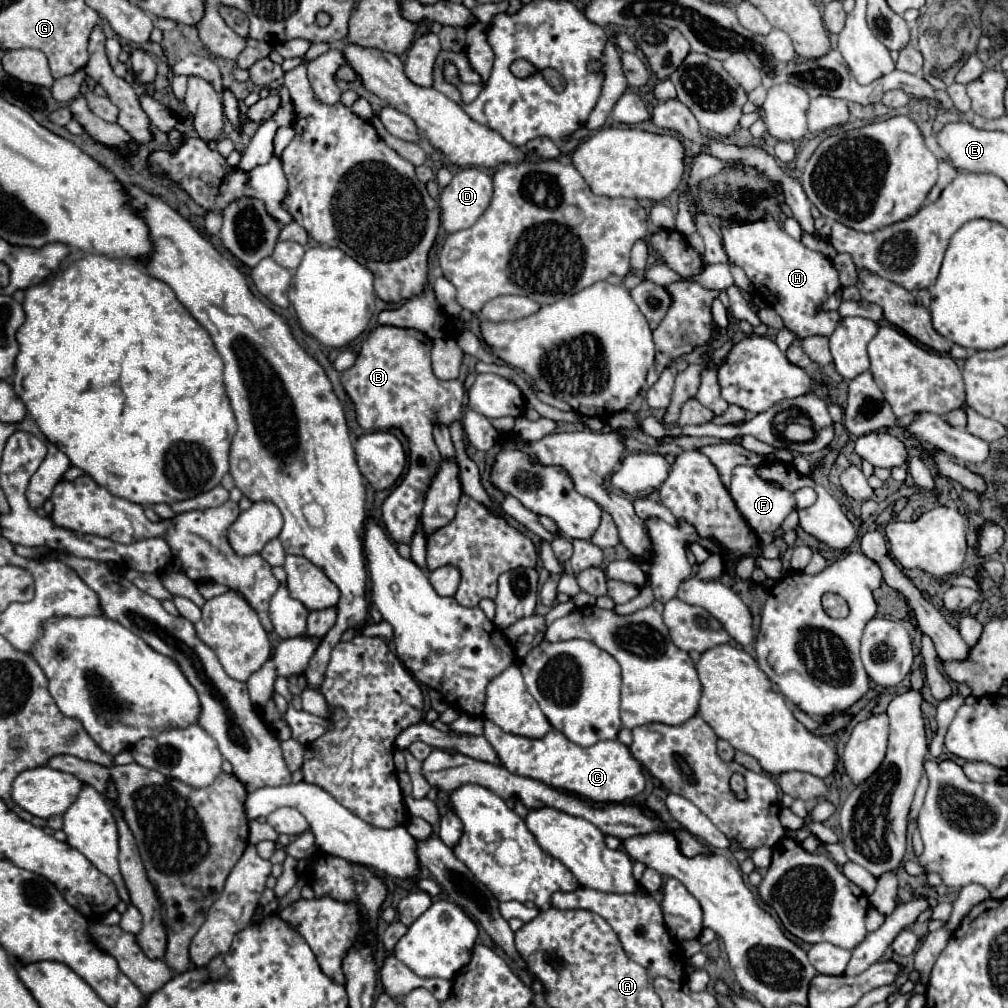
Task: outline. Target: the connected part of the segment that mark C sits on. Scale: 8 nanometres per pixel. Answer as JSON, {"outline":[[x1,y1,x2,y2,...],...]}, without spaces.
{"outline":[[483,721,485,739,493,745,501,765,507,771,523,777,537,779,549,787,573,791,591,801,627,801,645,789,645,777,641,765,631,755,629,747,619,741,599,741,591,747,579,747,571,743,561,731,549,731,543,739,529,739,503,733,493,721]]}

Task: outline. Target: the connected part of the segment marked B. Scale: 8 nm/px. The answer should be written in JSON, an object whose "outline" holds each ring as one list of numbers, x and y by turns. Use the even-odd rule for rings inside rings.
{"outline":[[377,327,363,343,357,361,351,369,341,373,341,383,351,397,357,413,357,423,367,431,399,429,409,439,409,469,403,481,385,499,381,513,383,523,395,543,411,545,423,511,425,493,435,477,443,457,433,441,433,427,449,427,461,421,465,387,459,379,443,381,435,377,431,369,433,341,417,329,401,327]]}

